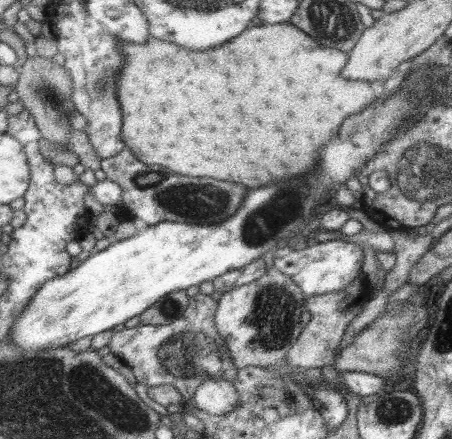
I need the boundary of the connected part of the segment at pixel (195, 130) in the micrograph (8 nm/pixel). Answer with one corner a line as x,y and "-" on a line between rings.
289,22
271,25
262,23
260,26
250,25
238,36
224,42
222,46
208,48
204,52
186,50
186,48
180,48
172,42
150,36
140,44
123,42
119,46
119,52
124,58
124,66
122,66
122,72
118,74
118,80
115,83
115,95
122,115
120,140
124,143
124,147
130,150
140,162
147,165
160,164
168,170
172,168
176,174
230,180
230,182
240,182
240,184
250,186
250,188
264,186
264,184
268,184
270,180
276,180
276,178
298,176
298,174
310,170
316,162
316,150
328,138
332,138
332,134
336,134
340,122
348,115
359,113
359,110
368,106
368,103
373,104
374,99
376,99
376,94
372,91
370,82
352,81
340,77
340,70
348,60
347,53
318,44
313,38
310,38
305,32

